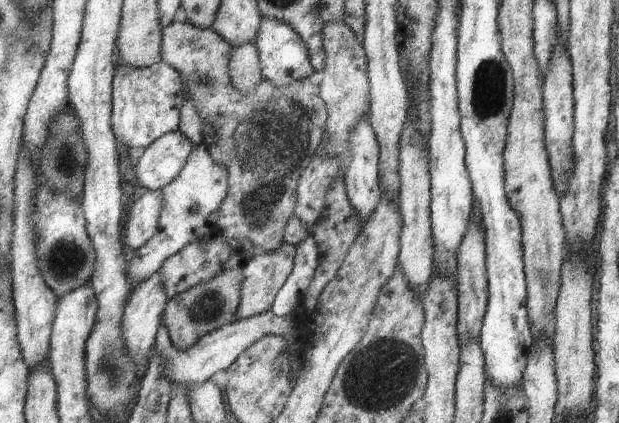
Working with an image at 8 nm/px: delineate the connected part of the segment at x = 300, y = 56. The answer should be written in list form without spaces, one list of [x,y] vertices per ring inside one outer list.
[[[262,17],[256,42],[261,56],[263,78],[272,81],[278,87],[287,87],[294,81],[312,76],[316,71],[311,62],[306,41],[288,23]]]

